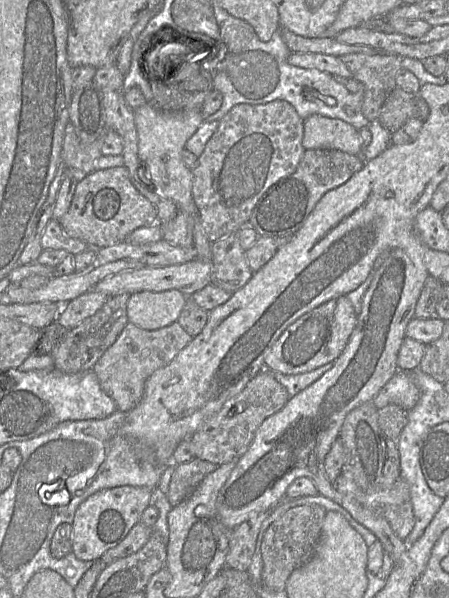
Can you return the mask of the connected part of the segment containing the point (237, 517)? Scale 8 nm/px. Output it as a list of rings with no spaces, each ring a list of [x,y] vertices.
[[[399,248],[382,253],[376,259],[373,268],[374,276],[362,297],[356,326],[345,349],[334,361],[333,367],[311,385],[290,397],[280,411],[261,423],[251,445],[237,460],[228,480],[221,488],[216,501],[216,509],[220,521],[227,528],[233,530],[253,515],[262,511],[271,511],[276,505],[280,504],[286,495],[287,488],[295,479],[308,477],[314,482],[319,494],[340,504],[356,521],[369,529],[381,541],[384,552],[390,555],[395,565],[397,561],[403,559],[408,544],[396,536],[389,522],[353,498],[339,492],[334,483],[327,478],[324,468],[325,457],[333,442],[338,439],[346,415],[359,405],[372,401],[381,388],[399,370],[397,357],[405,338],[405,330],[409,321],[414,318],[416,302],[429,276],[420,259],[411,259],[404,250]]]

